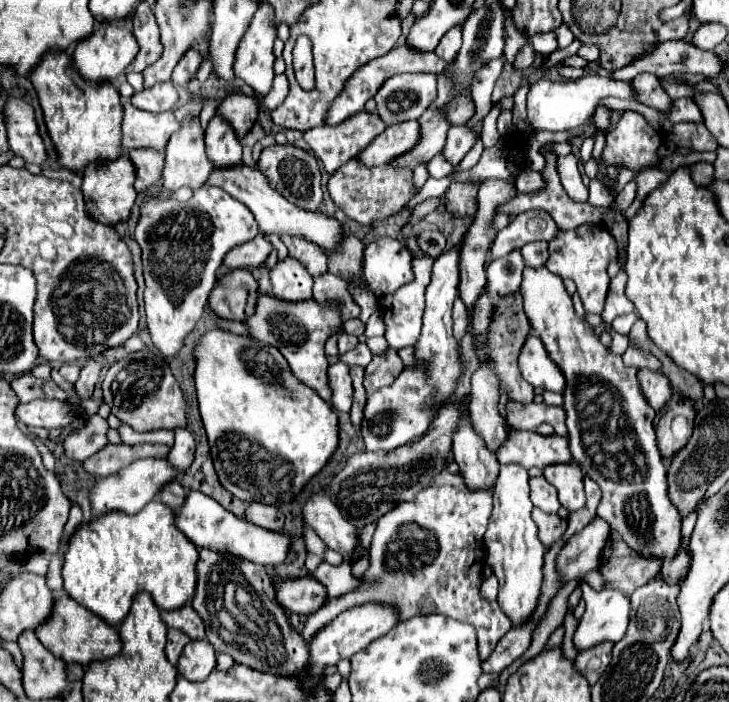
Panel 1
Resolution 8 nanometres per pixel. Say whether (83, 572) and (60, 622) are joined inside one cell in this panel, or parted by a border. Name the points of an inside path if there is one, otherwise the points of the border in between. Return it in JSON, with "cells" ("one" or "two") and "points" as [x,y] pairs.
{"cells":"two","points":[[66,595],[69,595],[83,608],[102,618],[109,626],[117,628]]}

